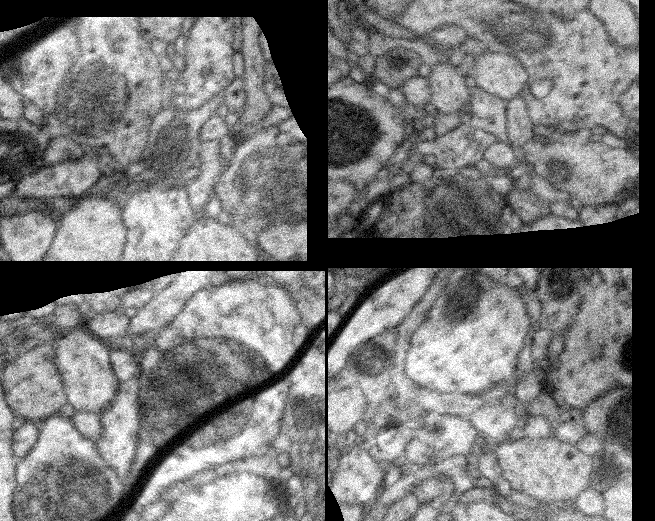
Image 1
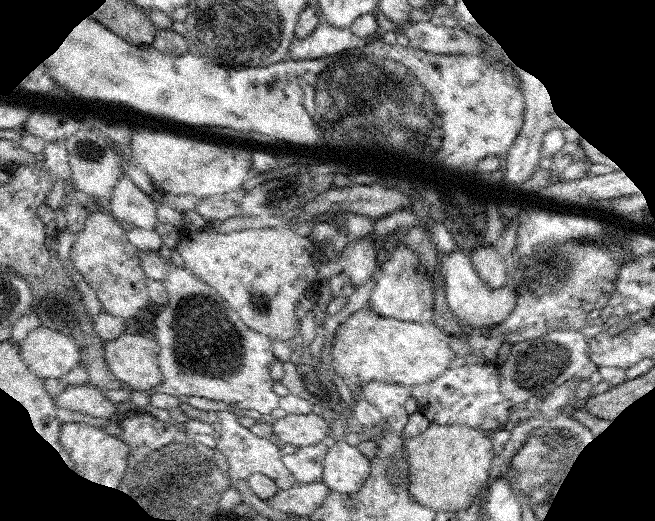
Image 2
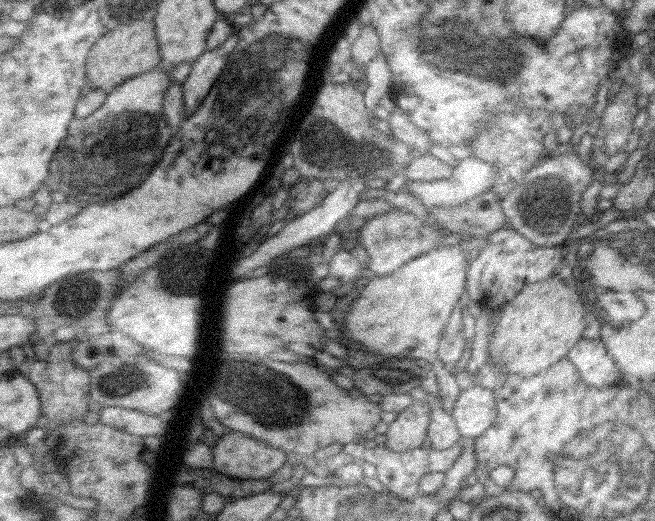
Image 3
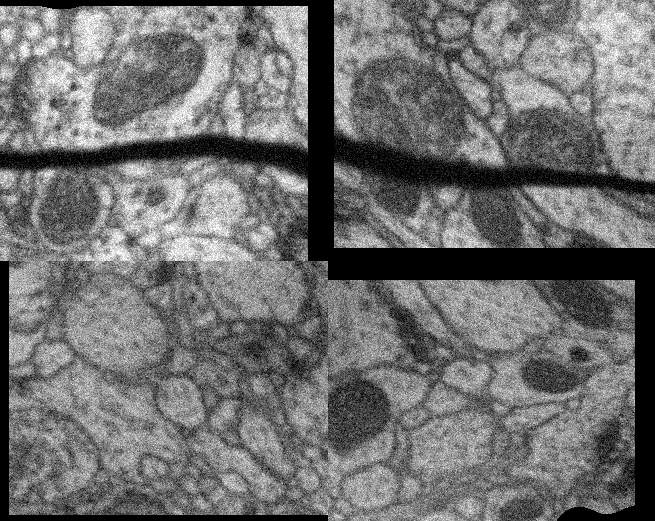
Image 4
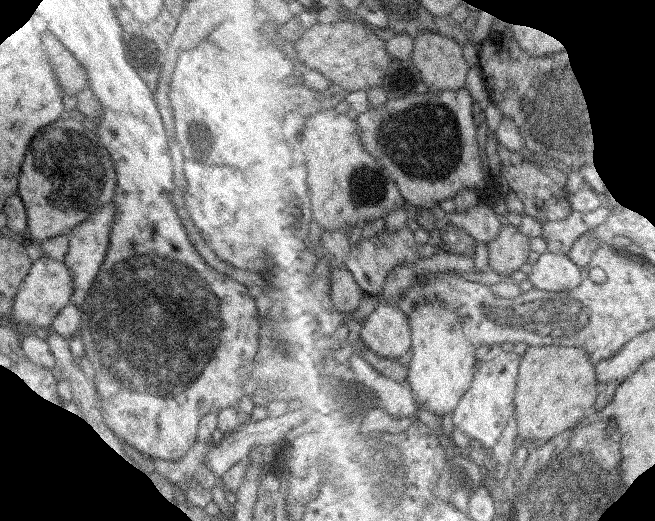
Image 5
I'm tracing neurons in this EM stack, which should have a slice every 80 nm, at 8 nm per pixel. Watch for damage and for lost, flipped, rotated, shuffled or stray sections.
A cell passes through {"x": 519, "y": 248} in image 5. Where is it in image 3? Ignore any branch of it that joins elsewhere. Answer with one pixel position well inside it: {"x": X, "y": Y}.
{"x": 408, "y": 433}

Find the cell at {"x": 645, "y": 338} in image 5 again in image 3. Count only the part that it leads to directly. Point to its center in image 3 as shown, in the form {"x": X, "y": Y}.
{"x": 591, "y": 358}

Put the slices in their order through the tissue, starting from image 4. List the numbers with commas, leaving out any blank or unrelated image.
4, 3, 2, 1, 5

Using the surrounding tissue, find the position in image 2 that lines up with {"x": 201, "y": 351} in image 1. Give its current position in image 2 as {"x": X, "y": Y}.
{"x": 412, "y": 88}

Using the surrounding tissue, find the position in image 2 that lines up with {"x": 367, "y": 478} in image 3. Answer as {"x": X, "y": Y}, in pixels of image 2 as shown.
{"x": 212, "y": 442}

